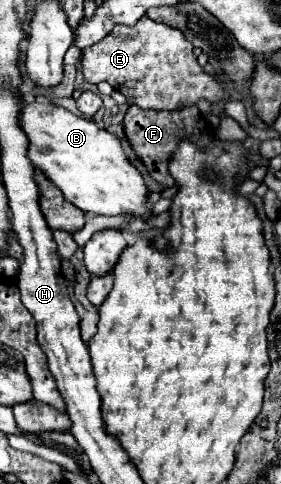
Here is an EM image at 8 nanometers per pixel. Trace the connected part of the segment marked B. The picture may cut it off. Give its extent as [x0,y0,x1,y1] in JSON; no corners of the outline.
[20,100,152,220]

